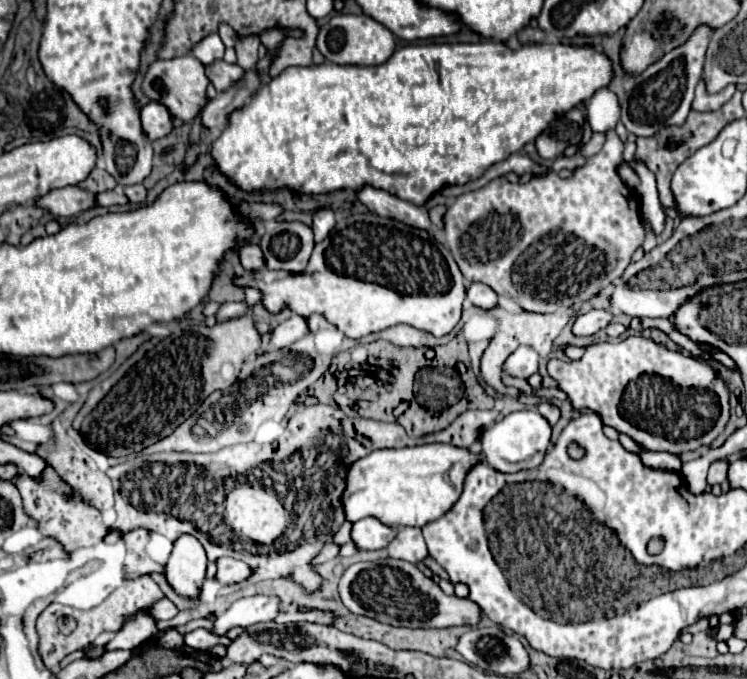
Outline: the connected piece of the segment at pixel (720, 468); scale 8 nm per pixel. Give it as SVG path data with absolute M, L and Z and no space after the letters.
M714 461L708 469L708 485L714 487L714 485L722 485L724 479L726 479L726 471L728 471L728 461Z

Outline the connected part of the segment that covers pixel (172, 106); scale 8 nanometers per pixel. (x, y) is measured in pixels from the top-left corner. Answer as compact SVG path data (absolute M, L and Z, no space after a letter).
M184 53L168 61L154 61L142 79L142 91L146 93L146 97L150 101L162 103L174 117L182 121L192 121L196 113L208 103L206 87L208 79L204 75L204 65L190 53Z

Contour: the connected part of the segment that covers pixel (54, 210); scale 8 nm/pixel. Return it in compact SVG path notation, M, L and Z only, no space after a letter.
M76 185L54 189L40 199L36 199L36 205L50 211L54 217L72 217L80 211L94 207L94 195L82 191Z

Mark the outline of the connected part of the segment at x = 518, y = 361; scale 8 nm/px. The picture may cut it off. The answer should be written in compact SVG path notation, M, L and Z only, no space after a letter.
M518 347L518 351L514 351L514 355L506 361L506 371L514 377L528 379L538 371L538 359L540 357L532 347Z

